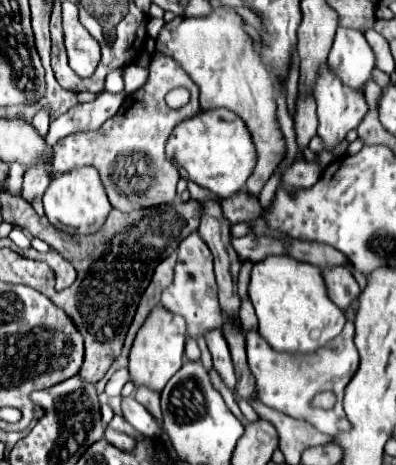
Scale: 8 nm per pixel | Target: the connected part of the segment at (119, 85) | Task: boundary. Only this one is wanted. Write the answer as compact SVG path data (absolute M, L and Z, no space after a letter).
M118 67L118 69L114 69L114 71L108 73L108 77L106 77L106 91L110 91L110 93L120 93L120 91L124 89L122 73L124 73L124 67Z

